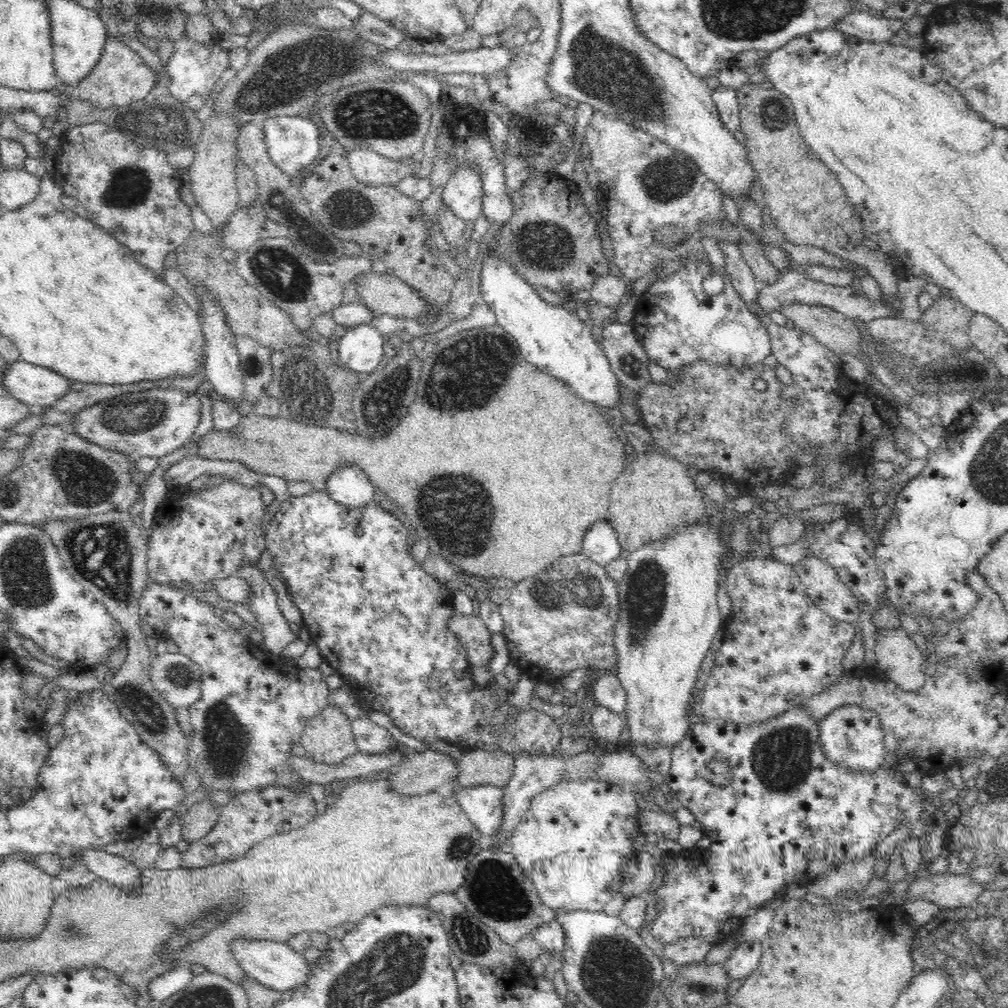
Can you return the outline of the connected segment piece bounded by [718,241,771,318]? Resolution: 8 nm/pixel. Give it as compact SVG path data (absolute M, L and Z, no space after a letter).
M718 241L718 246L720 246L725 256L724 272L731 276L732 284L740 293L740 297L742 297L744 303L754 314L758 314L758 318L769 316L771 312L764 313L764 311L760 309L760 305L758 305L760 285L752 269L749 267L749 264L744 260L738 245L739 244L732 244L729 241L724 241L722 243Z

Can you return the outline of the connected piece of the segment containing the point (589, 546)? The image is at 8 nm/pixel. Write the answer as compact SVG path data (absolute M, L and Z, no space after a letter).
M606 520L592 524L592 528L586 532L580 553L600 566L608 566L620 557L620 542L614 528Z

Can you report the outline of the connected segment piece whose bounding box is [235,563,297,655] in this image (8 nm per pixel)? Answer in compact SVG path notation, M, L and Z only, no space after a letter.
M257 564L242 565L235 572L235 576L249 582L251 595L248 597L247 604L262 628L261 633L264 637L262 651L274 655L284 652L288 644L297 636L293 634L290 623L278 609L274 588L268 583Z

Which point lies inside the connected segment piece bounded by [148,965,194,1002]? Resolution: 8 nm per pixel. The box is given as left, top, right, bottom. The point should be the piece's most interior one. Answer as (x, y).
(159, 988)

